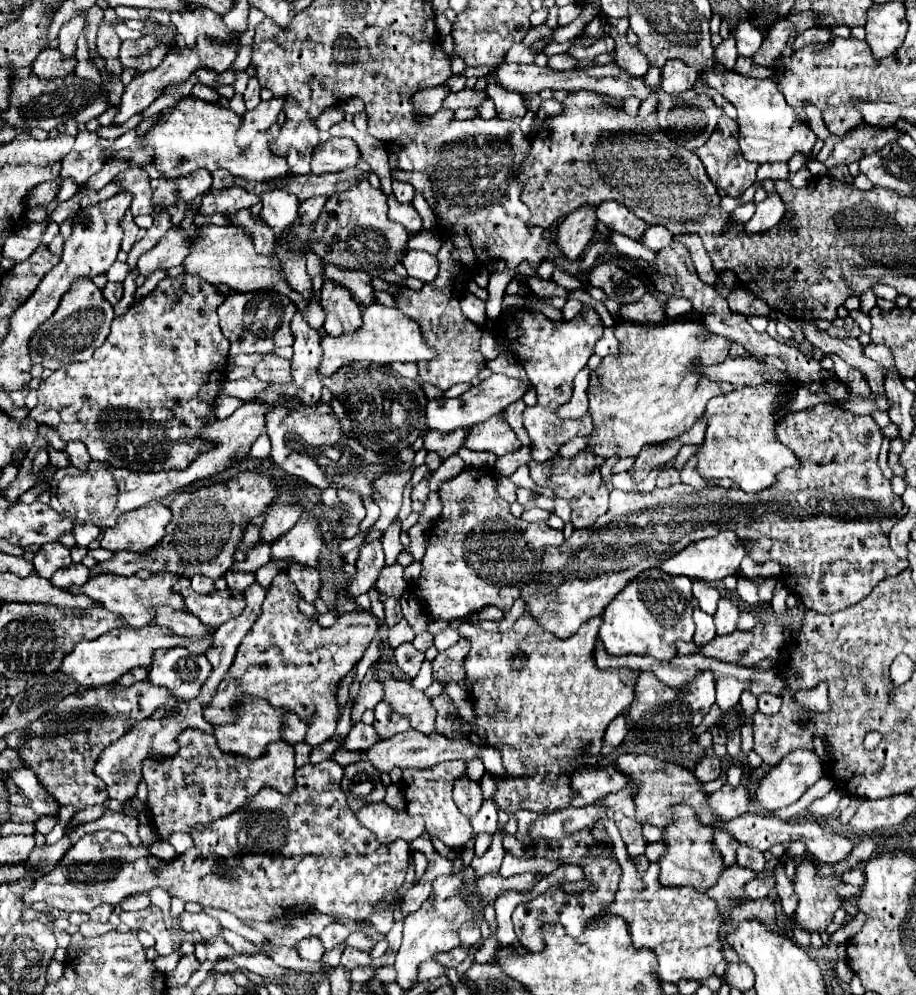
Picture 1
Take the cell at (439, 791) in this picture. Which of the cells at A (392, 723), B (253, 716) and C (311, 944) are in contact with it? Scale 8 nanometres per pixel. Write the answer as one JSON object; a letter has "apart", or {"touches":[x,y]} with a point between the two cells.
{"A":"apart","B":"apart","C":"apart"}

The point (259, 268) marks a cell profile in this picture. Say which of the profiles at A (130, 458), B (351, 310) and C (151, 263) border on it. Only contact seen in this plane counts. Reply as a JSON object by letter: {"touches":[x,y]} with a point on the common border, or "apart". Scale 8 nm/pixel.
{"A":{"touches":[201,279]},"B":{"touches":[323,311]},"C":{"touches":[188,245]}}

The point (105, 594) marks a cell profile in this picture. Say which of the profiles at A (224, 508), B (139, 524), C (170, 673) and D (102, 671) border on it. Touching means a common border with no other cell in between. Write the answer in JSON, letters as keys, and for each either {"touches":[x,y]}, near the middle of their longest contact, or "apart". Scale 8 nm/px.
{"A":{"touches":[112,572]},"B":"apart","C":"apart","D":{"touches":[137,627]}}

